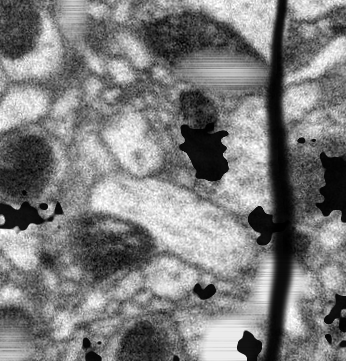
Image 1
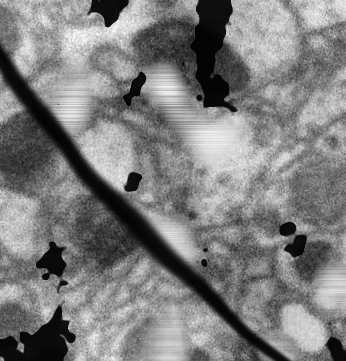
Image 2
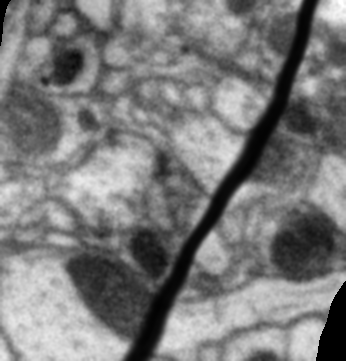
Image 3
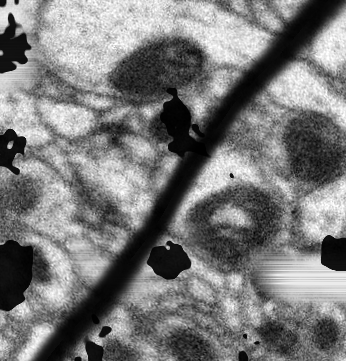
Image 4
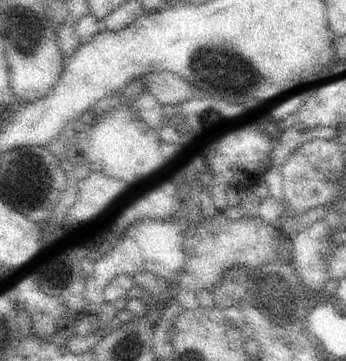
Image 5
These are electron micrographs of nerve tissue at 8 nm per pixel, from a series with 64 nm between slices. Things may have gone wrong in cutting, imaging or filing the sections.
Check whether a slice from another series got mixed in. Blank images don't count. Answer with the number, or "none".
none

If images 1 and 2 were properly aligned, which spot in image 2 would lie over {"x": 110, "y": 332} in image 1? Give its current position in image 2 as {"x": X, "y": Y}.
{"x": 111, "y": 321}

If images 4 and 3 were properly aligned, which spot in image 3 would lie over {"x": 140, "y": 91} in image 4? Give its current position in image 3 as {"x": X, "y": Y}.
{"x": 105, "y": 269}

